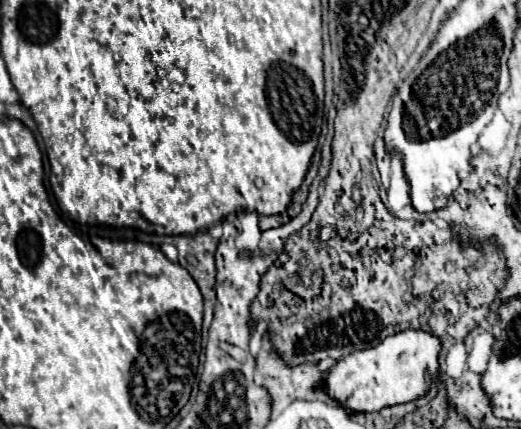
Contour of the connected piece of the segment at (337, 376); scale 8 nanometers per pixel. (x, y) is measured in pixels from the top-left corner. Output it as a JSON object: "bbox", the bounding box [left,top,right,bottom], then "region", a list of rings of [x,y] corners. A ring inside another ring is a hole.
{"bbox":[325,329,441,413],"region":[[[409,329],[395,333],[383,339],[377,347],[355,351],[337,361],[325,373],[327,391],[355,413],[379,411],[383,407],[415,401],[427,393],[427,377],[431,375],[433,379],[439,371],[439,351],[441,341],[429,331]]]}

